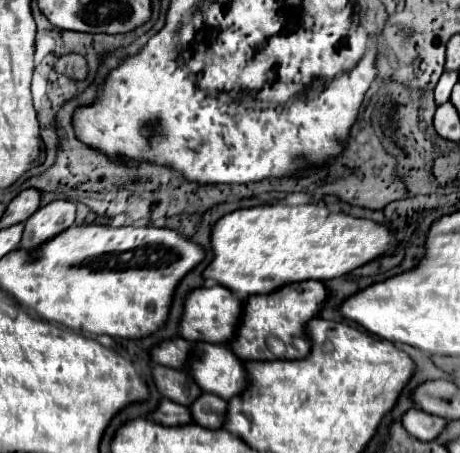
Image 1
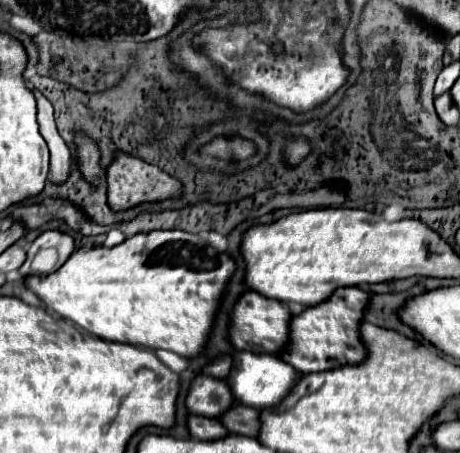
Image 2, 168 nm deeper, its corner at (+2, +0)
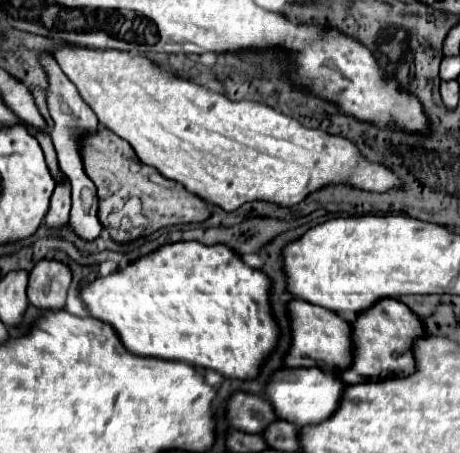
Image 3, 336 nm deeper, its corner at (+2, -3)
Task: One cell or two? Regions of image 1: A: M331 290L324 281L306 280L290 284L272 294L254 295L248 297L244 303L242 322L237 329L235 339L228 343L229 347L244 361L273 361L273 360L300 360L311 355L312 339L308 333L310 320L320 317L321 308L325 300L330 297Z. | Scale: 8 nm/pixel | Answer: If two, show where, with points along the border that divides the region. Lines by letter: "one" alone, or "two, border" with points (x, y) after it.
A: one

